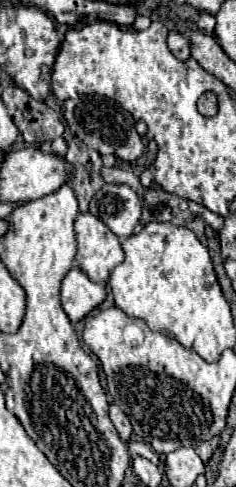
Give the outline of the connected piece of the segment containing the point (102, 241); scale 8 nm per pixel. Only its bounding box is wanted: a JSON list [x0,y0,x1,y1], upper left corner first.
[75,212,125,284]

